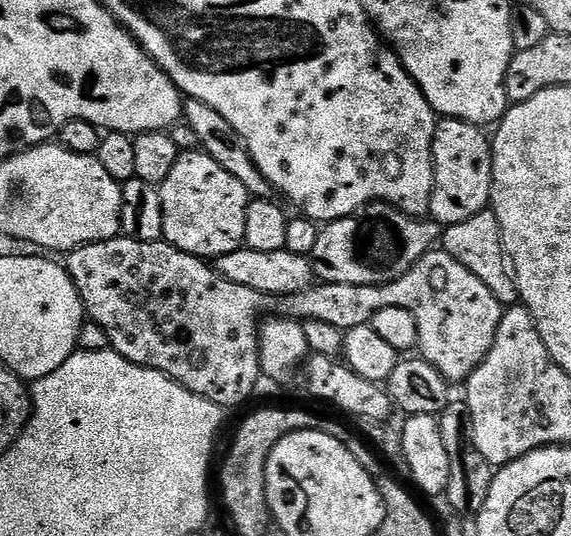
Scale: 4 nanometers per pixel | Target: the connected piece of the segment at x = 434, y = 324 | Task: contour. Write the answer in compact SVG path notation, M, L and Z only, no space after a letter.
M118 235L109 241L100 241L94 245L81 245L78 249L72 250L68 254L67 259L64 258L63 264L69 270L69 278L75 283L75 287L79 291L81 301L85 305L85 311L90 322L94 321L103 332L109 336L108 344L111 346L112 352L118 353L121 357L126 357L131 363L142 365L148 369L157 369L173 381L178 381L185 389L190 389L195 395L199 395L203 399L207 399L211 403L220 405L222 410L229 411L236 405L241 405L253 393L253 388L257 385L257 377L259 378L259 358L257 356L257 339L259 336L259 320L257 321L257 313L269 313L265 315L284 315L289 319L296 319L298 322L306 321L322 321L331 327L339 330L354 329L360 325L370 324L374 313L387 307L399 307L403 311L407 311L415 319L415 327L417 328L417 349L420 356L427 363L431 363L431 367L435 367L444 375L446 381L450 383L468 382L472 373L479 367L479 363L483 363L483 359L487 355L487 351L491 351L491 347L495 343L495 335L497 328L501 322L501 314L503 312L503 304L485 286L484 276L478 275L474 270L468 269L463 263L456 261L450 253L444 251L430 251L425 256L420 257L411 268L405 272L402 277L395 279L386 285L331 285L328 283L316 284L312 289L304 289L302 293L295 295L273 297L269 293L257 293L251 287L243 287L234 281L228 281L226 277L222 277L216 268L213 269L208 260L200 257L192 257L190 253L179 251L174 245L170 245L168 241L162 239L160 241L143 241L136 236L125 237L126 235Z

